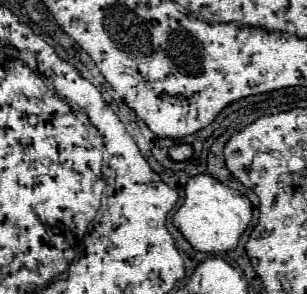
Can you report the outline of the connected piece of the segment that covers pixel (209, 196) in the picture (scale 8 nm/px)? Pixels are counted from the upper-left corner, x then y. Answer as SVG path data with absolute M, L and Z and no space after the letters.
M210 174L192 176L186 182L184 192L186 192L184 204L178 208L172 222L184 234L184 238L194 246L194 250L206 254L218 254L236 248L238 238L244 234L248 222L252 220L252 206L246 194L220 184Z

